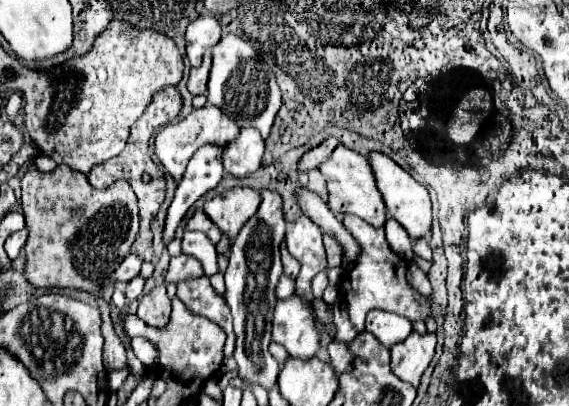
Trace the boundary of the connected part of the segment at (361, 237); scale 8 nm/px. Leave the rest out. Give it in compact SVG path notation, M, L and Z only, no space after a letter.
M344 215L344 227L348 233L358 241L360 245L360 255L354 263L352 269L346 271L342 283L340 283L340 299L346 303L346 311L350 315L350 323L358 333L364 331L364 321L368 311L372 309L384 309L384 311L402 311L404 317L410 321L414 319L426 319L430 313L430 297L422 297L416 293L408 281L406 281L406 271L408 271L408 261L394 253L384 237L382 227L372 227L370 223L364 223L360 217L354 215Z

